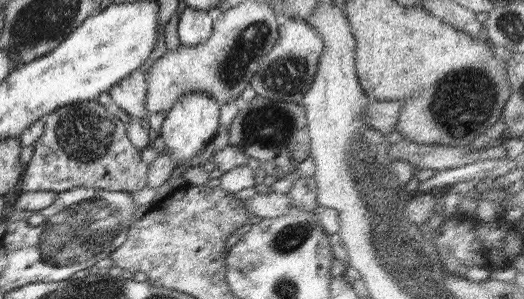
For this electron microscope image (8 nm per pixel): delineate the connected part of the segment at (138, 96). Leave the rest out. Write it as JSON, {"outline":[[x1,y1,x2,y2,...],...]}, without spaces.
{"outline":[[138,69,113,85,109,94,112,97,113,108,126,111,132,119,141,119,149,117,145,102,146,92,146,75,142,69]]}

